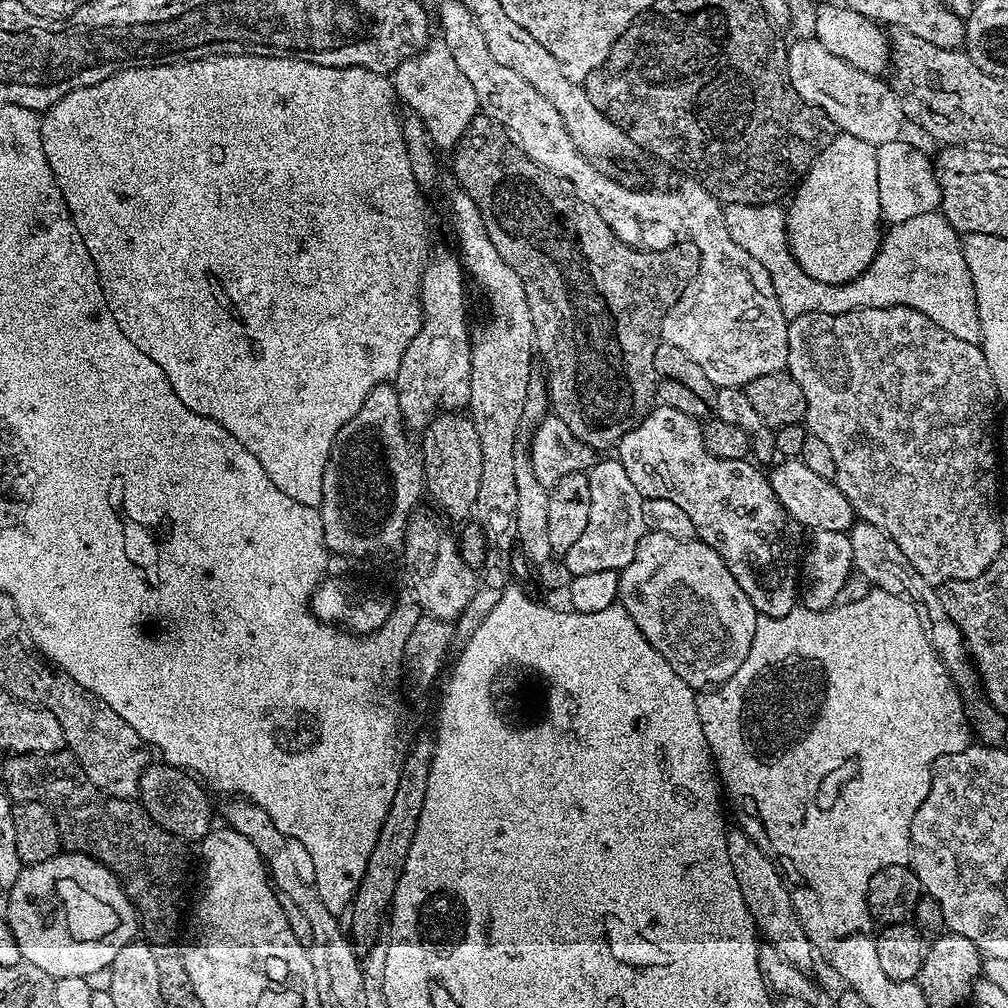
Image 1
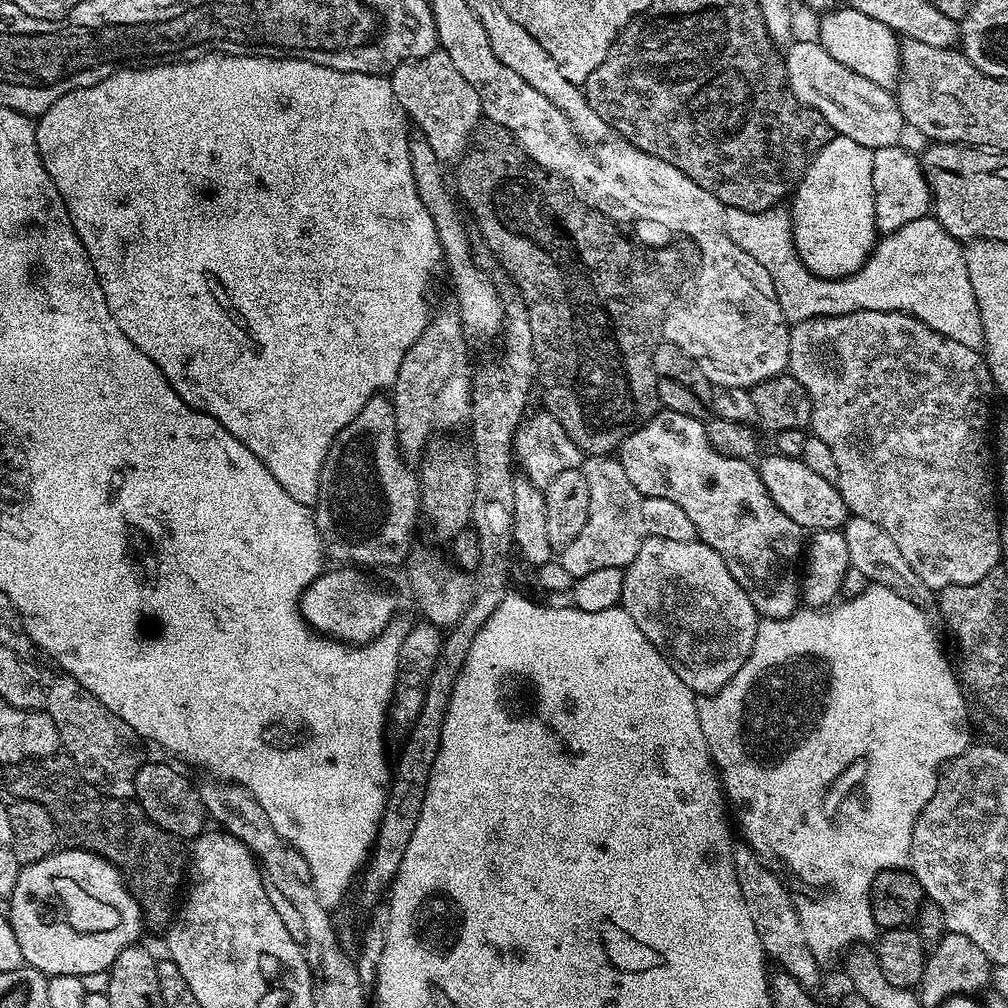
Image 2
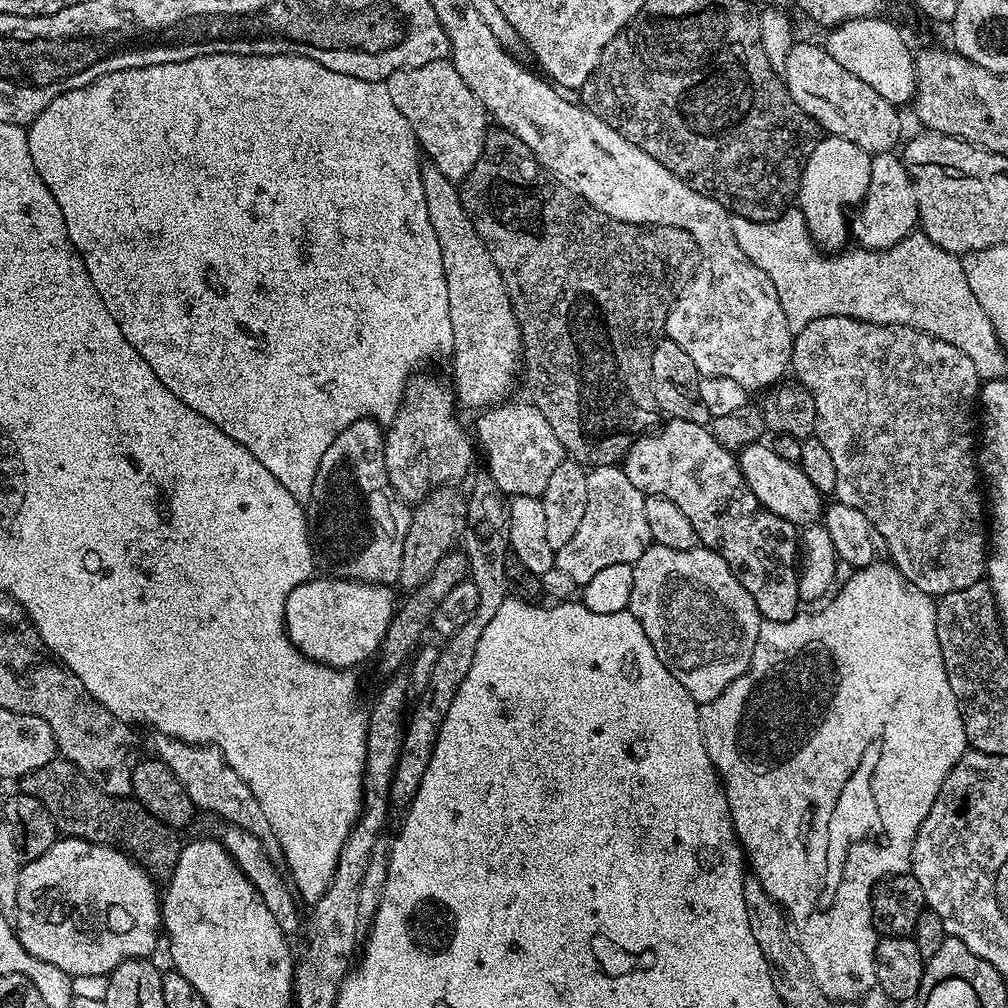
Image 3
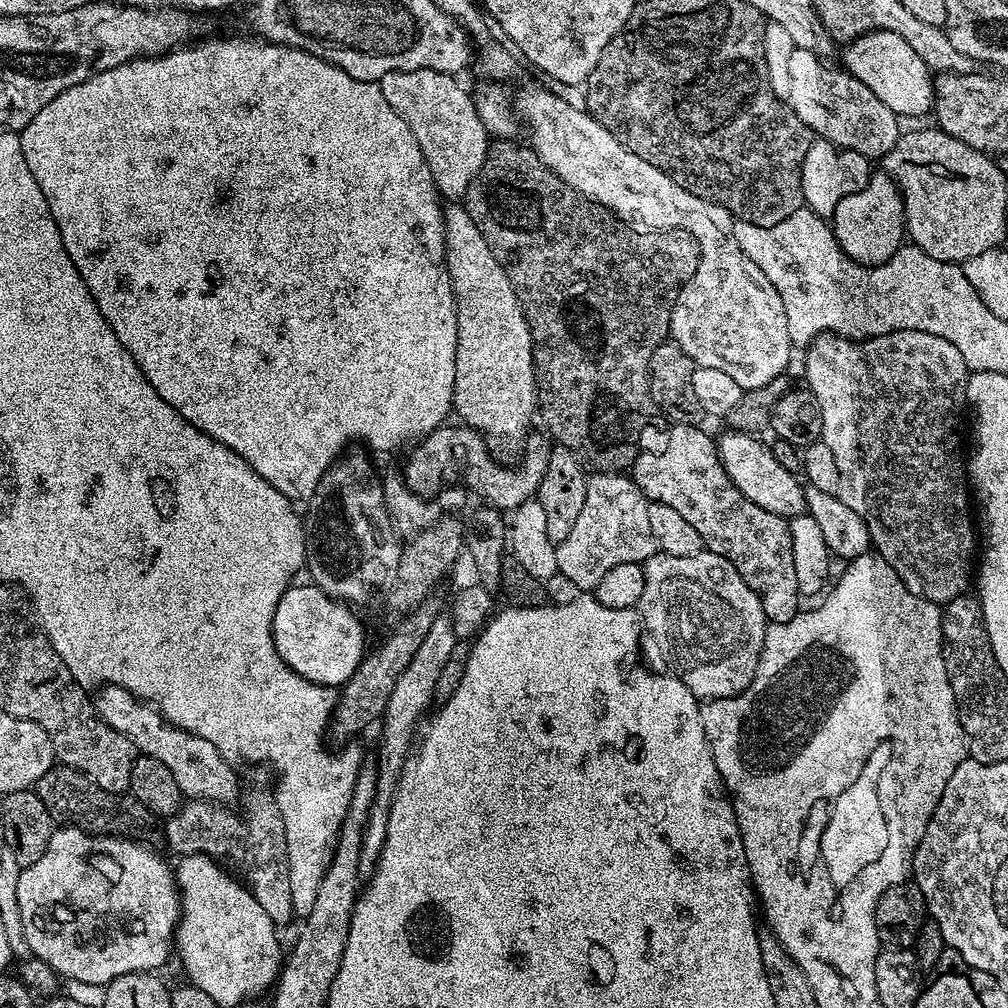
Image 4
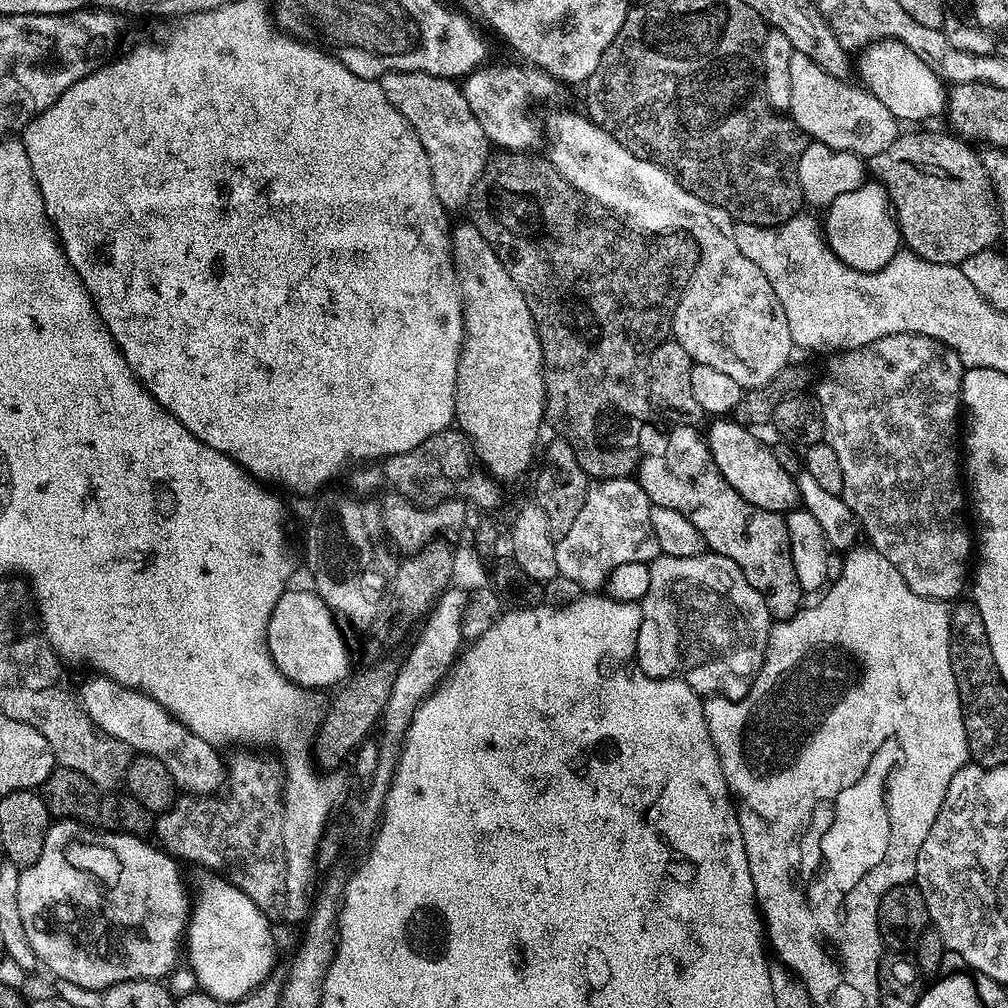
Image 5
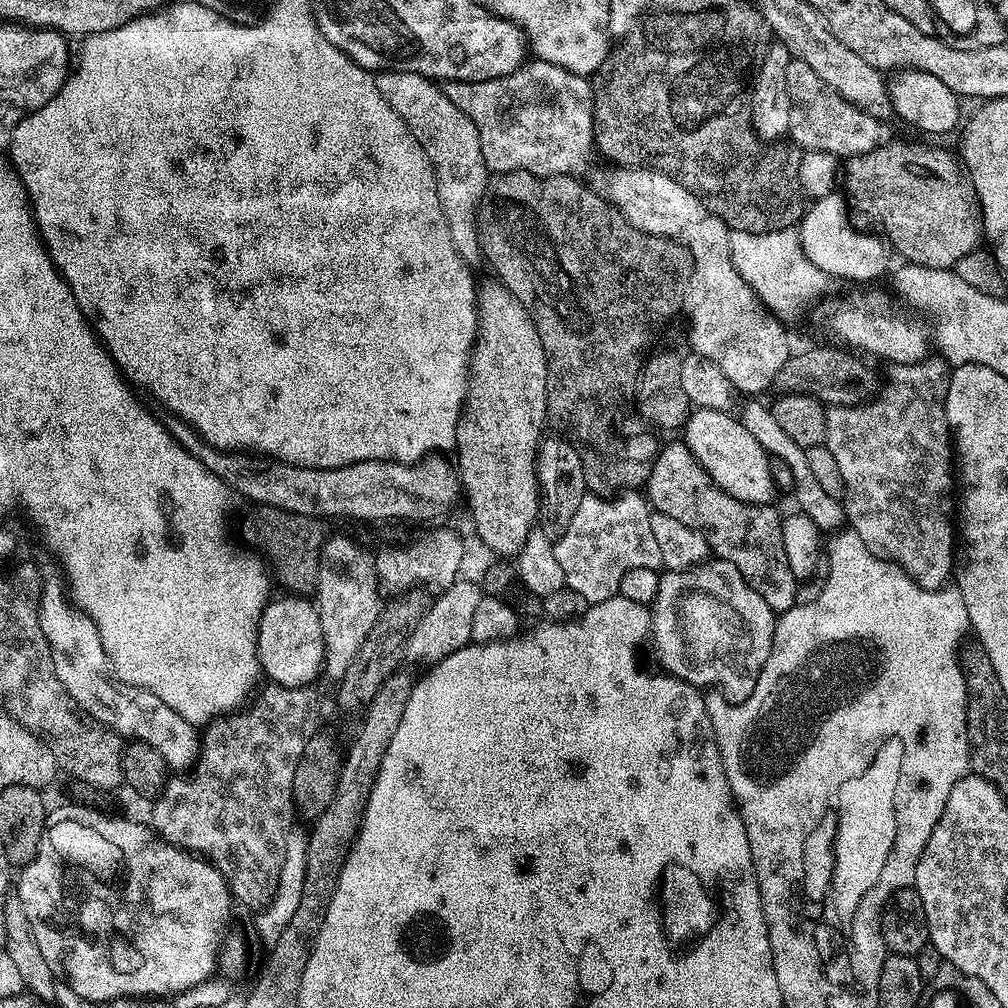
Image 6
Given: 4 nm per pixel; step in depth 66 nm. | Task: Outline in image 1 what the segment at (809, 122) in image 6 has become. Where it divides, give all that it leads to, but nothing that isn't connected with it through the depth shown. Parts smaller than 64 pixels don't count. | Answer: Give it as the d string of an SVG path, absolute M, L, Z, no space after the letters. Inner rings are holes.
M815 38L789 43L786 51L788 77L794 90L806 103L821 108L840 132L854 134L854 138L862 138L862 142L874 145L901 139L903 132L900 131L906 125L906 117L887 79L850 66L850 62L838 58L838 54L830 54L830 50Z

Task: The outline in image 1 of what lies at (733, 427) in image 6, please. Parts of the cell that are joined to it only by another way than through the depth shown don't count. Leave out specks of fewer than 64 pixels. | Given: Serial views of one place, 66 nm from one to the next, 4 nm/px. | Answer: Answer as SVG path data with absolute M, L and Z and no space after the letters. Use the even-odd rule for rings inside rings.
M784 458L773 472L767 473L778 502L788 511L788 517L798 522L801 529L821 532L838 530L848 532L854 523L854 513L846 494L833 481L814 474L798 458Z

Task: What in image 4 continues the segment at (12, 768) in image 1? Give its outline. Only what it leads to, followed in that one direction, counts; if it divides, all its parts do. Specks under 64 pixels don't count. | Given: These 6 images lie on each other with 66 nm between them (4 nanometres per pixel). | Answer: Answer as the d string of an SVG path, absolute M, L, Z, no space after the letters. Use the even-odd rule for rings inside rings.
M53 766L46 774L42 774L34 791L38 798L42 798L42 806L46 806L57 825L80 828L93 836L118 836L137 842L143 841L143 836L152 832L153 814L135 796L102 790L89 776L83 776L73 768Z

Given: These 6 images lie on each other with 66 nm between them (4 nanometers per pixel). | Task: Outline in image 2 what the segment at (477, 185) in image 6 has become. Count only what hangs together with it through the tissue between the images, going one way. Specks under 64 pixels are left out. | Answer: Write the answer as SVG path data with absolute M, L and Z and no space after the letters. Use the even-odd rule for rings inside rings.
M437 50L426 54L426 58L406 62L392 71L390 79L394 86L394 98L398 98L400 103L400 111L408 115L415 131L422 133L426 142L430 142L434 154L445 162L459 161L468 151L472 134L477 124L481 123L482 113L474 86L470 86L470 82L458 74L454 62L450 62L450 54Z

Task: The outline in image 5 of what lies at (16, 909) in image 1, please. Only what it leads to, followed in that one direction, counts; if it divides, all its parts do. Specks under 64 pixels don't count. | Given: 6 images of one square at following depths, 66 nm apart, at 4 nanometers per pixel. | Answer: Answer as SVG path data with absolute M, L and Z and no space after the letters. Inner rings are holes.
M60 818L49 823L46 842L42 842L42 854L38 854L38 862L23 869L18 878L18 911L22 914L22 926L26 926L26 938L30 938L30 946L34 946L34 954L45 969L48 967L53 972L56 980L66 979L77 986L99 992L127 980L159 981L164 978L160 976L166 975L175 966L180 952L182 956L182 941L185 939L186 929L190 924L188 892L184 889L183 878L180 877L179 866L181 867L181 865L178 863L177 857L168 855L163 848L155 843L152 844L147 844L144 838L131 832L97 830L79 820Z

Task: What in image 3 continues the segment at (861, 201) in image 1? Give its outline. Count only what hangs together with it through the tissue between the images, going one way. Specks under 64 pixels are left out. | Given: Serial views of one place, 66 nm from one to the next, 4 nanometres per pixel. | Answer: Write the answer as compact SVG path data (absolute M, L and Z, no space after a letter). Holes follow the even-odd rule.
M825 135L818 142L818 146L814 146L814 154L810 154L800 179L798 207L806 218L812 241L820 245L821 249L836 254L847 245L844 243L850 240L848 207L851 204L859 205L868 193L871 165L870 153L841 136Z

